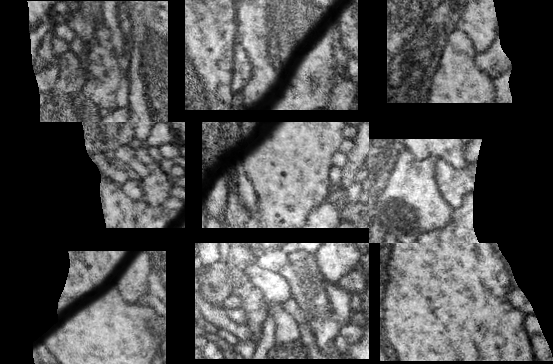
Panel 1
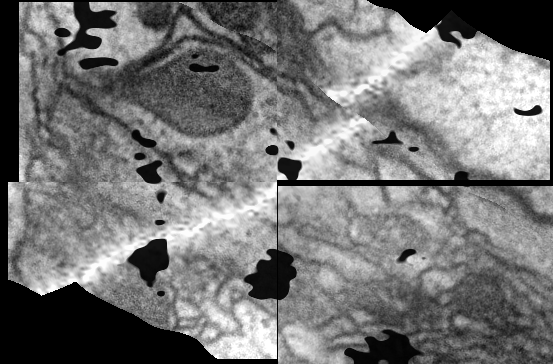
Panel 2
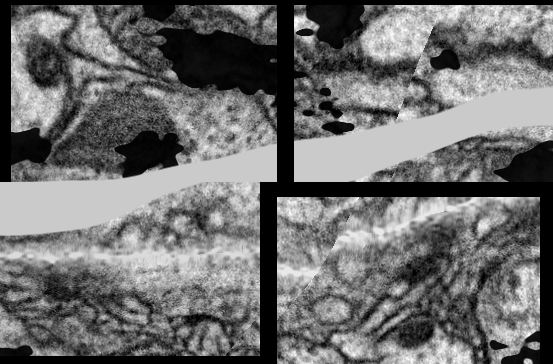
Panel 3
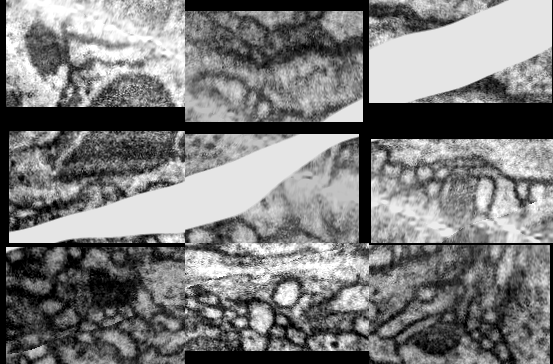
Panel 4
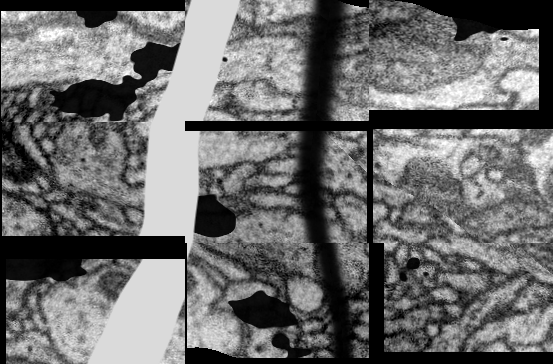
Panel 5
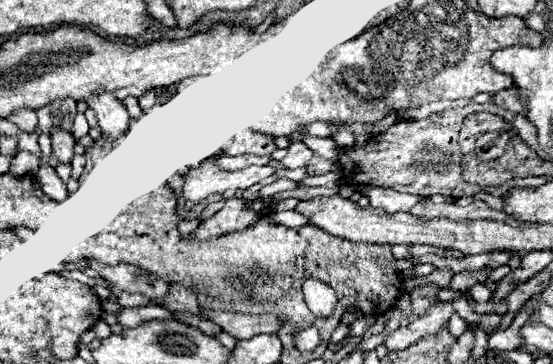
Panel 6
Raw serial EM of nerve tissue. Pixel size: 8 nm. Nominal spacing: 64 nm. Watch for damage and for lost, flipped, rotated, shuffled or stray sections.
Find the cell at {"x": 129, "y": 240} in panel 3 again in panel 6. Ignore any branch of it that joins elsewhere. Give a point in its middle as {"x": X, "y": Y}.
{"x": 383, "y": 197}

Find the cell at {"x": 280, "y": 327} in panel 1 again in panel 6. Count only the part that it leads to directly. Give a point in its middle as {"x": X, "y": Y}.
{"x": 62, "y": 143}

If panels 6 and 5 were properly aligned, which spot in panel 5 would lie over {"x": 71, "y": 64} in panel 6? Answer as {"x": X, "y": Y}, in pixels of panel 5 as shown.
{"x": 95, "y": 48}

